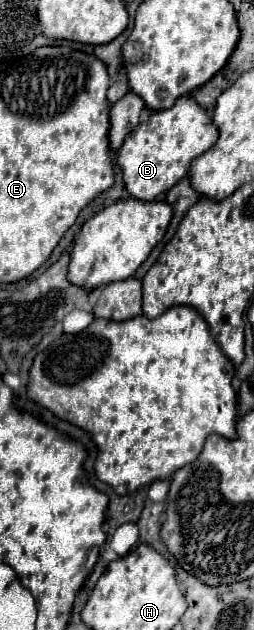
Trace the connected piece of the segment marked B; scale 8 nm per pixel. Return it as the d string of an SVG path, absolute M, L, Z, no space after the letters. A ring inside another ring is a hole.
M189 95L179 97L169 109L153 111L147 121L139 123L137 129L129 133L129 137L117 151L117 163L123 169L125 189L131 193L131 197L141 201L157 199L189 173L193 159L213 147L217 137L219 129L215 127L207 111Z

